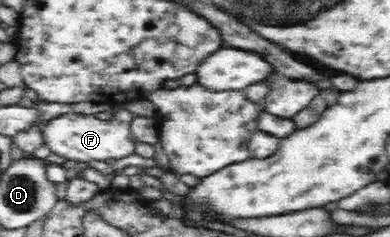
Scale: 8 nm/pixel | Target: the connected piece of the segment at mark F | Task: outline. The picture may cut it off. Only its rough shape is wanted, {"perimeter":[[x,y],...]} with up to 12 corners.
{"perimeter":[[128,111],[109,121],[69,113],[42,125],[43,142],[70,161],[135,153]]}

